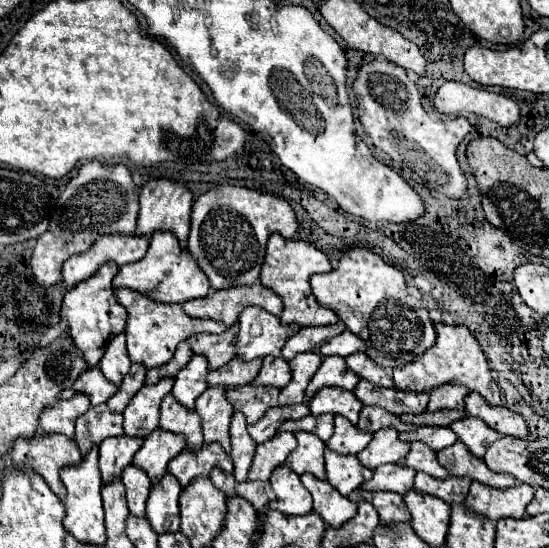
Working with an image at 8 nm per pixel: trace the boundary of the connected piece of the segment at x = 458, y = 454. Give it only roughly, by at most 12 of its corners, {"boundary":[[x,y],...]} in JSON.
{"boundary":[[460,440],[438,452],[454,476],[492,488],[510,488],[516,478],[492,472]]}

